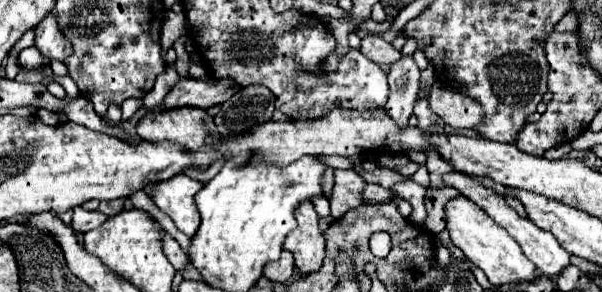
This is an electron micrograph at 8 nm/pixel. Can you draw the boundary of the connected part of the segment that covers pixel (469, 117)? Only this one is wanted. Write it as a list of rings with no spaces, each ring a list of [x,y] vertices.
[[[438,81],[431,88],[429,103],[432,111],[454,129],[460,127],[476,129],[484,121],[482,105],[476,99],[462,97],[458,91],[444,87]]]

